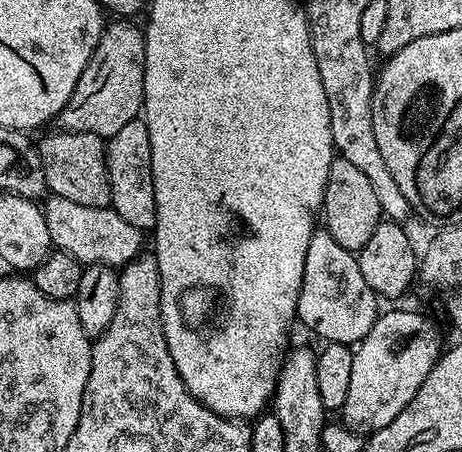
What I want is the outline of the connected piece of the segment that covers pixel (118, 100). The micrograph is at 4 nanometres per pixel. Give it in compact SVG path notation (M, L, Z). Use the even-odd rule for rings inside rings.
M115 21L104 30L97 49L87 62L87 68L73 89L73 97L57 117L62 130L80 131L110 137L117 129L129 125L143 110L143 74L145 73L144 32L139 31L131 21Z

